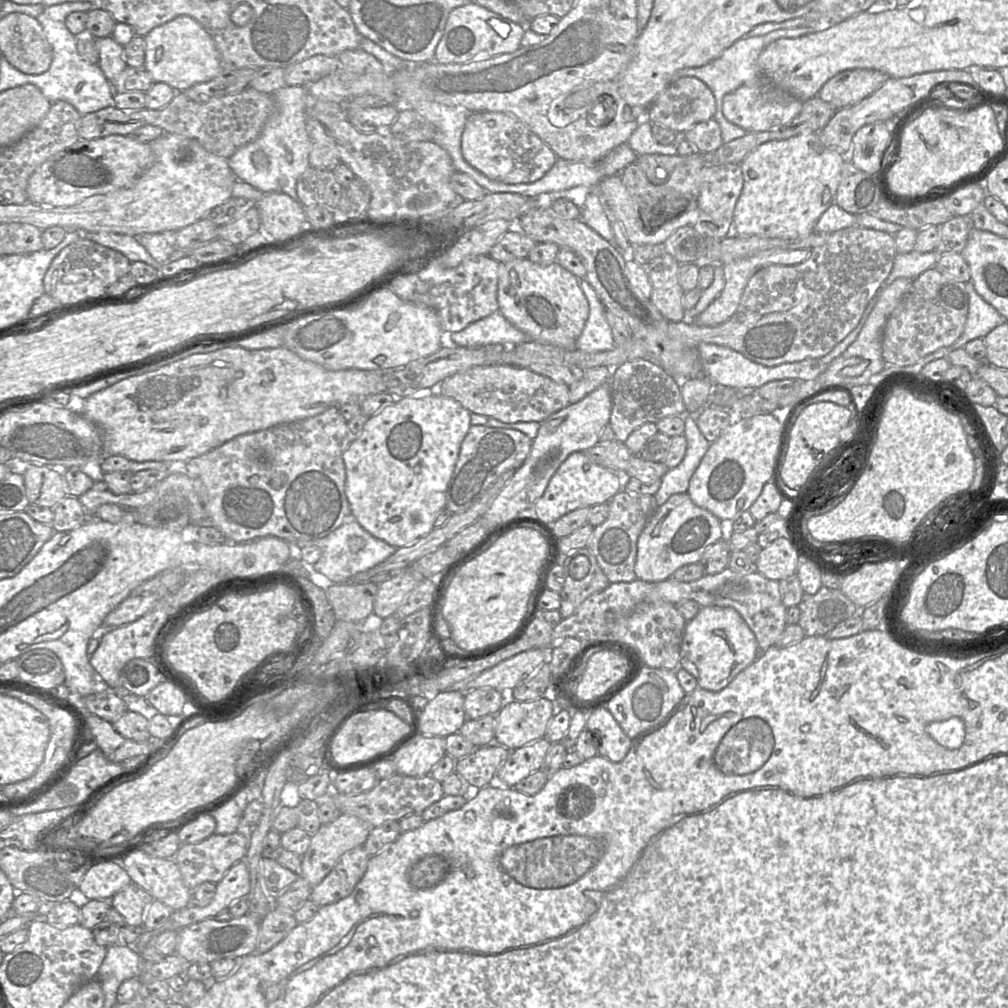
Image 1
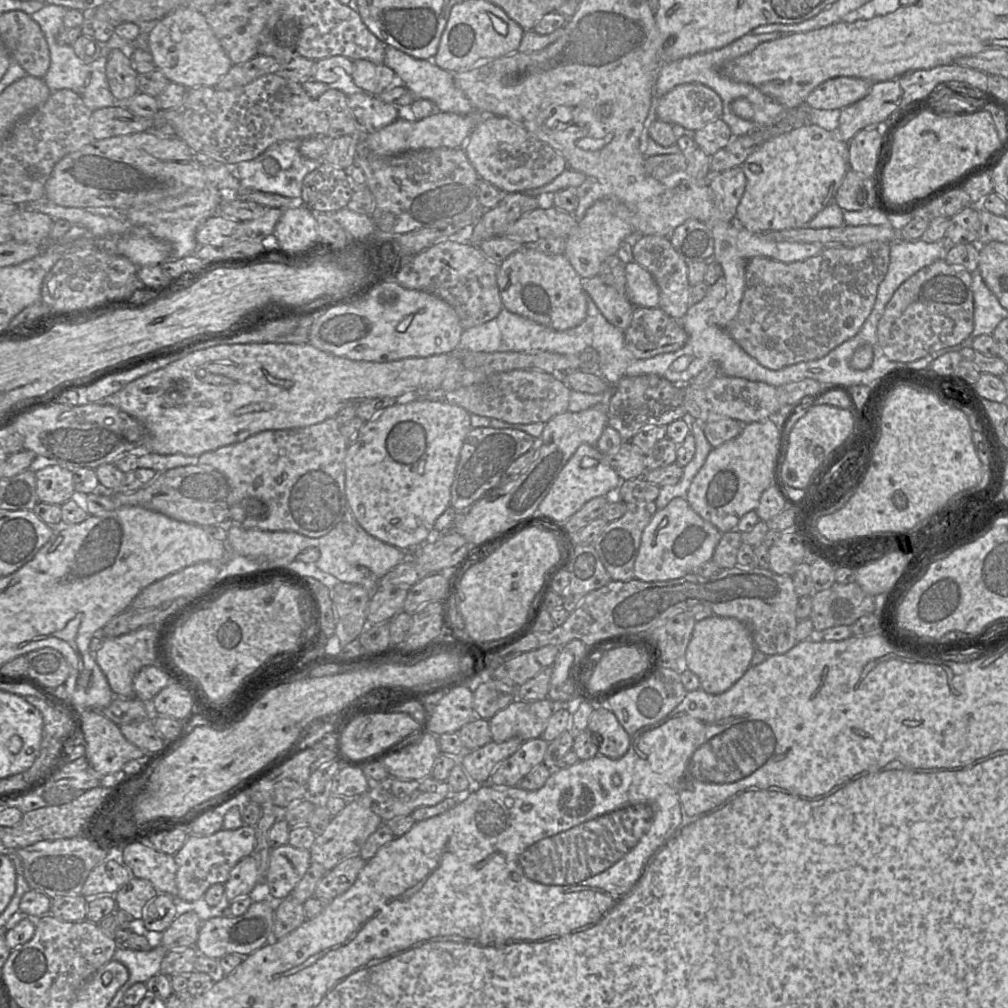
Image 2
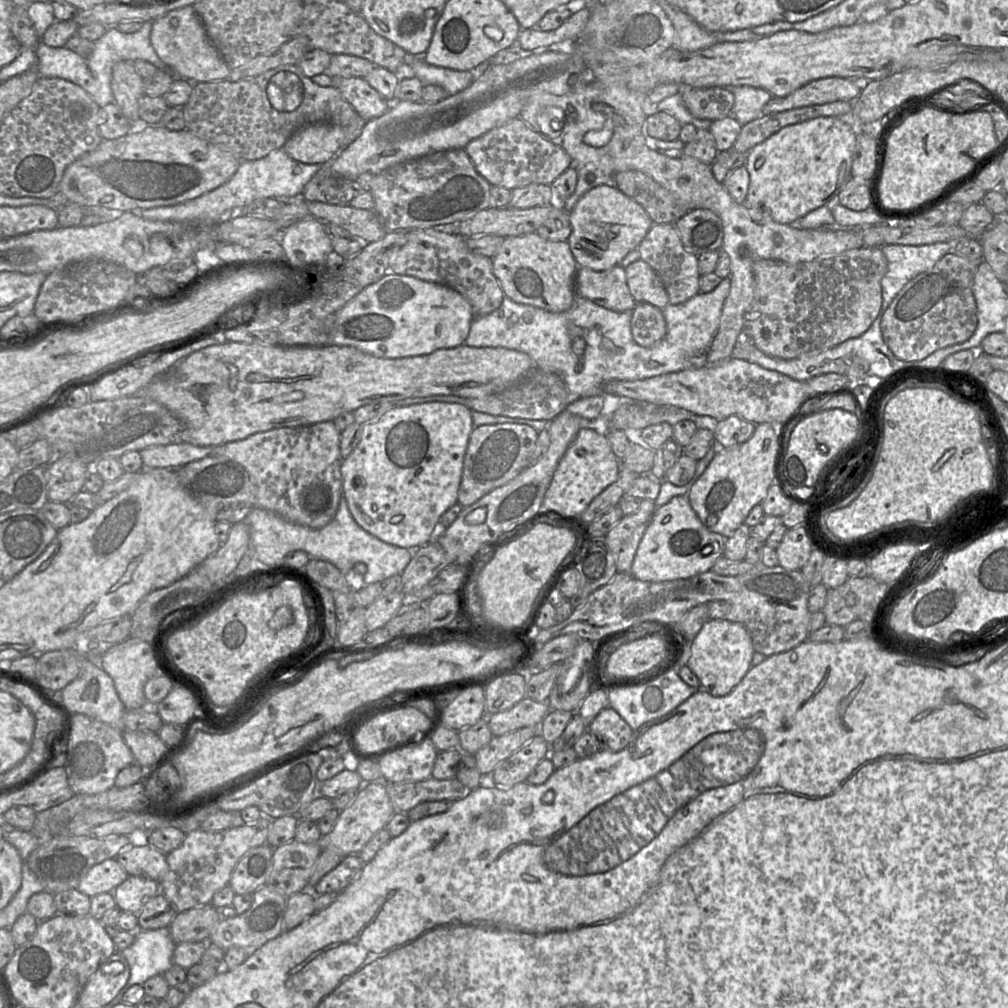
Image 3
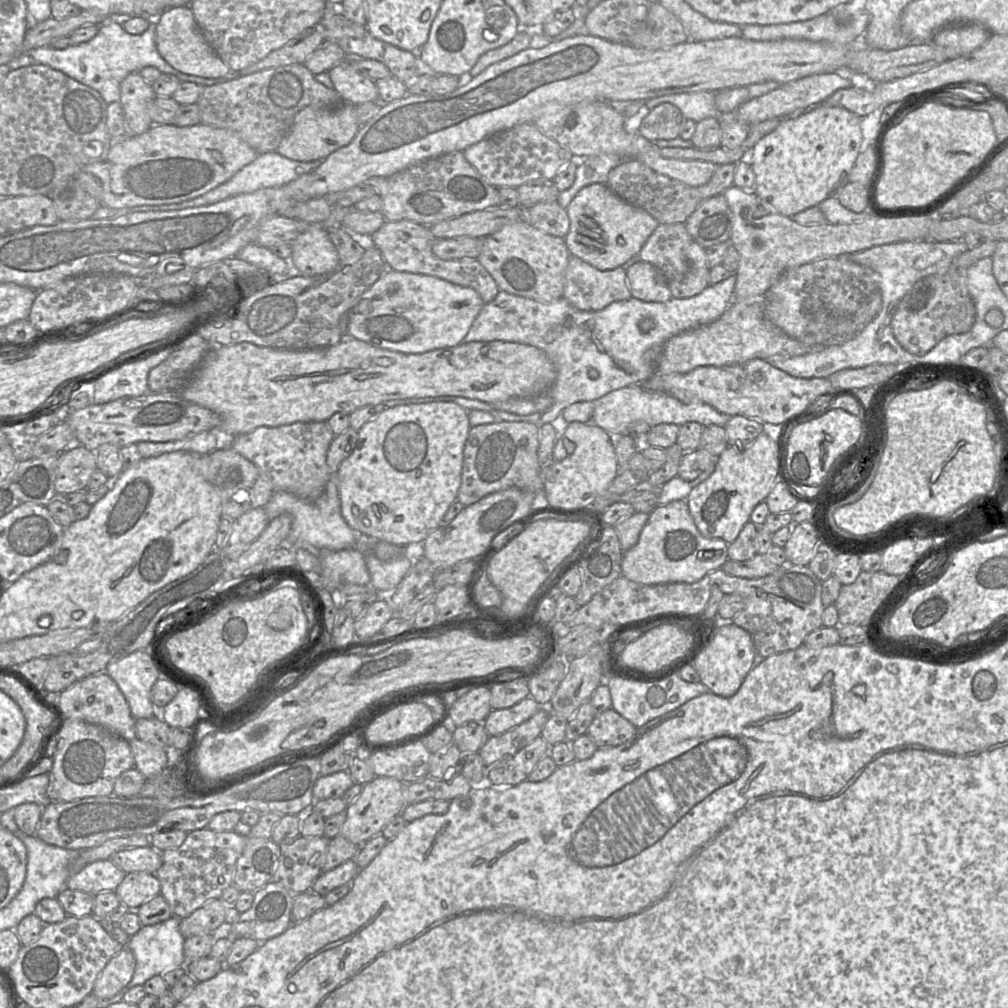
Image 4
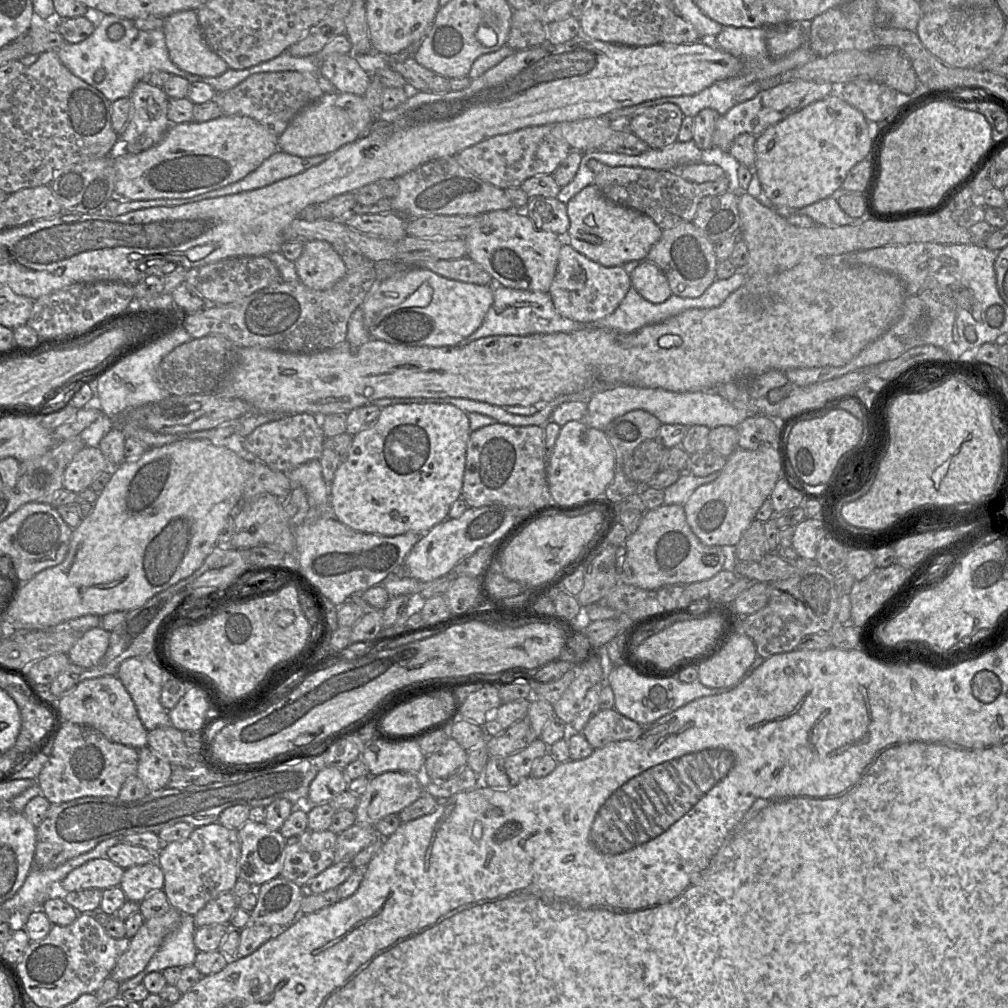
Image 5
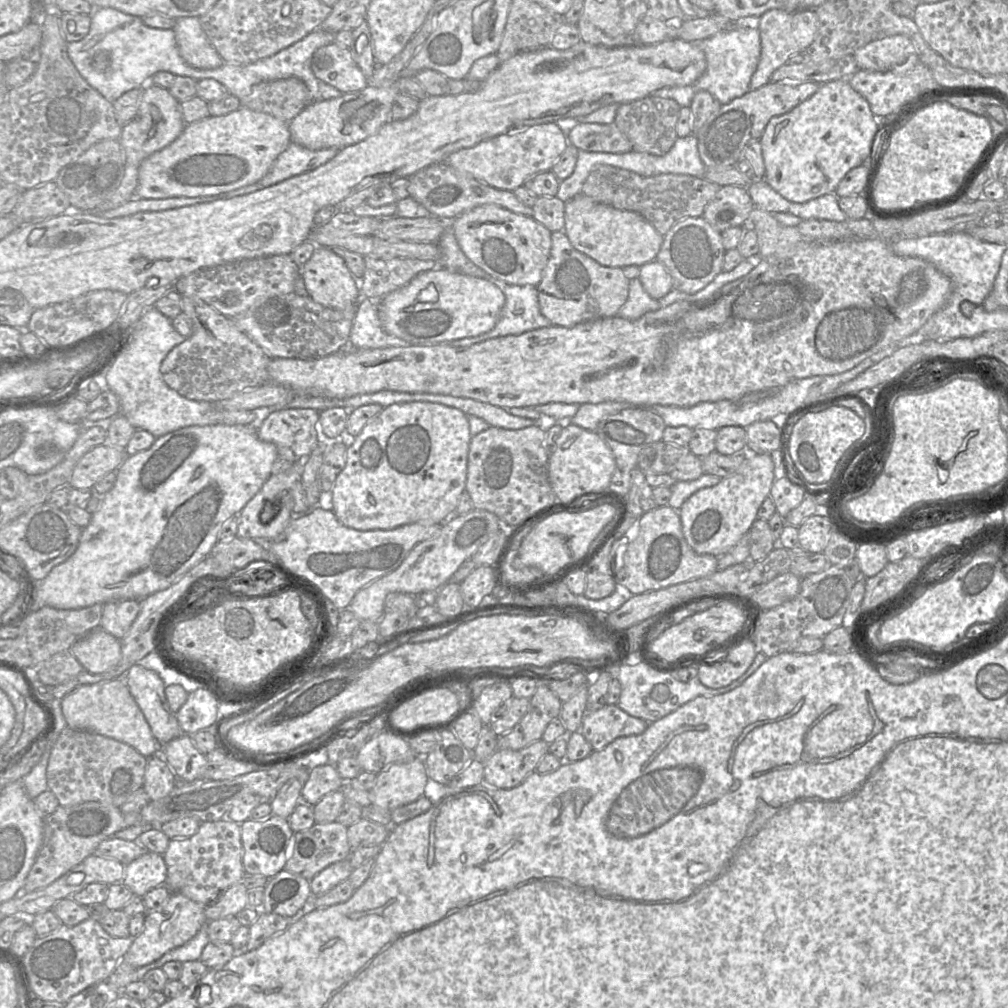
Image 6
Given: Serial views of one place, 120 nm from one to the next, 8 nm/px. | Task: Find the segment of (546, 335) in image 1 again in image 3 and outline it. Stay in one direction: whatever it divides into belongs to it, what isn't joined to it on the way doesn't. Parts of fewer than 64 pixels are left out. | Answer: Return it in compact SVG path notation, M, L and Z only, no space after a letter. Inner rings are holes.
M538 233L508 236L492 258L493 273L511 300L549 312L567 311L574 302L575 275L578 264L567 241L549 241Z

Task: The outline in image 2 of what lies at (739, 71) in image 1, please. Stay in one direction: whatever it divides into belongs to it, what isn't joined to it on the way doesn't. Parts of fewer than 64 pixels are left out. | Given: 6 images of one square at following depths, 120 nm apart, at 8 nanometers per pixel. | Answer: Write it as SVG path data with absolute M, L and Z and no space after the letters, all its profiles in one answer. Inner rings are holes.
M770 32L755 35L748 33L722 48L712 50L709 52L697 53L691 56L681 58L676 61L662 64L658 71L658 76L655 83L654 98L662 97L670 90L672 90L675 86L680 84L686 83L703 84L713 89L720 96L723 104L723 113L721 115L721 119L729 126L733 138L743 136L752 131L757 126L751 121L736 116L731 110L731 103L735 99L746 98L753 104L763 104L765 100L769 97L764 95L758 88L756 88L751 84L737 82L723 76L720 73L720 69L725 63L751 52L762 42L779 39L789 34L791 33Z

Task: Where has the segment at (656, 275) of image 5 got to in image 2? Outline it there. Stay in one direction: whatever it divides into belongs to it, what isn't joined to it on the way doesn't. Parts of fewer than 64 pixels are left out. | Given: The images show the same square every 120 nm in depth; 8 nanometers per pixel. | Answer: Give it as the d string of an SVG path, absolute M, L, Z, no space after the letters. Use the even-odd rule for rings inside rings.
M635 261L625 265L627 295L635 307L658 307L659 288L653 276Z

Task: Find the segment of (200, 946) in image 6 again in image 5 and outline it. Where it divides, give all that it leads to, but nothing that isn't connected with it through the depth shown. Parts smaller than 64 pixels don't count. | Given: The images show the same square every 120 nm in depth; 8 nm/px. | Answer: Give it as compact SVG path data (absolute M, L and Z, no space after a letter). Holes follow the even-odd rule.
M182 914L179 926L171 932L159 950L151 958L145 969L138 975L120 984L119 996L143 982L151 972L162 972L169 967L186 967L194 965L198 950L194 944L196 926L193 916Z

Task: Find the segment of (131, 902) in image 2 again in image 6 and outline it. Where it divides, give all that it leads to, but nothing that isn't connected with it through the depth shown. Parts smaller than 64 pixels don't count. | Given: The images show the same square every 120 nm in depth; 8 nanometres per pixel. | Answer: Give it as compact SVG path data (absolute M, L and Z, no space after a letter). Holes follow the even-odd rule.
M145 851L126 865L123 882L135 896L144 897L150 890L165 886L167 867L163 855Z

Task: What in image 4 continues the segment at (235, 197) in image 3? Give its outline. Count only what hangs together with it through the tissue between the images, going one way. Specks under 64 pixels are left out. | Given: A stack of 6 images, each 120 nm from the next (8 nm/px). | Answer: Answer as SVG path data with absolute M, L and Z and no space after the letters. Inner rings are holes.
M270 151L263 154L259 154L257 158L252 161L250 164L243 167L239 172L237 172L232 178L230 178L225 183L219 185L213 190L189 201L175 203L175 204L165 204L165 205L140 205L134 206L130 208L121 208L117 211L117 217L121 217L123 215L129 213L137 213L137 212L167 212L167 211L177 211L183 210L187 208L199 207L199 206L207 206L211 204L215 204L219 201L225 200L227 198L240 195L240 194L248 194L253 193L262 188L271 188L278 187L284 184L287 184L301 175L307 174L315 169L317 169L325 159L317 159L309 162L297 161L289 159L285 156L282 156L277 151Z

